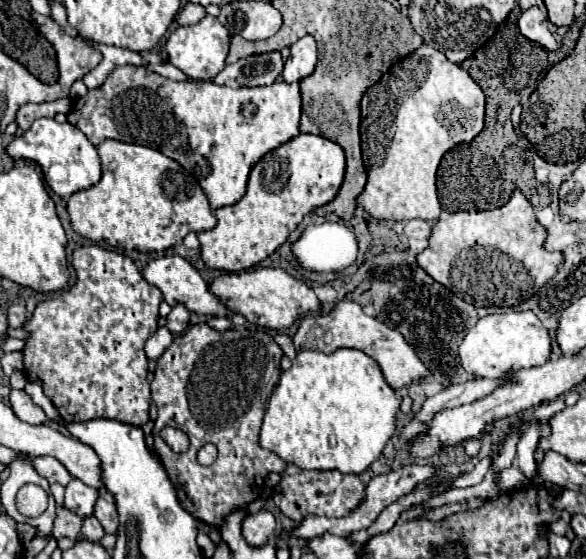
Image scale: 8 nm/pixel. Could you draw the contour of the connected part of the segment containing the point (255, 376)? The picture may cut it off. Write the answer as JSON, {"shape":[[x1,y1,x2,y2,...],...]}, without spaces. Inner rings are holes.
{"shape":[[196,323,188,327,182,335,176,335,172,345,160,355,154,379,150,383,152,387,152,401,158,409,158,419,154,423,154,447,156,453,172,479,174,487,178,489,178,501,180,505,198,521,220,527,230,513,236,509,248,507,254,499,258,499,264,491,264,479,272,471,284,471,286,463,272,451,262,449,258,445,258,435,262,427,264,409,268,407,268,397,272,395,274,387,280,381,280,359,284,357,282,349,276,345,276,341,262,329,250,331,250,329,228,329,228,331,216,331,208,327,206,323],[162,427,178,427,186,431,190,437,190,449,186,453,174,453,166,441,160,437],[212,441,218,449,218,457,210,467,204,467,196,461,196,453,202,445]]}

